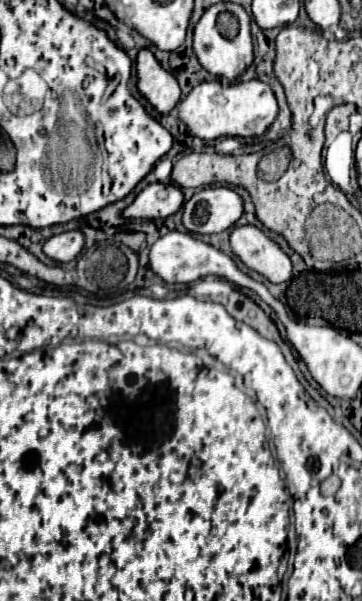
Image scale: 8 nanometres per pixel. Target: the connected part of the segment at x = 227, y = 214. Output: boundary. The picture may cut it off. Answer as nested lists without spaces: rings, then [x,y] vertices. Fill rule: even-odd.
[[[207,187],[183,205],[183,227],[189,233],[213,235],[235,225],[243,215],[241,197],[229,187]]]

